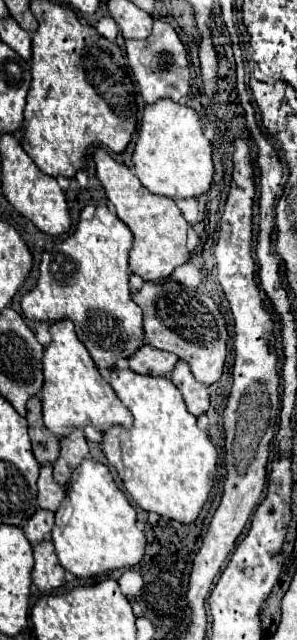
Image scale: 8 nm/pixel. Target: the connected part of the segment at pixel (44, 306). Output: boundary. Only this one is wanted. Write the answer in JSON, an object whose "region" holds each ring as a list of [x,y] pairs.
{"region":[[[87,205],[81,211],[79,225],[73,235],[69,235],[65,241],[59,241],[53,251],[45,251],[41,265],[39,265],[39,281],[33,291],[23,295],[21,307],[23,315],[31,321],[45,321],[53,325],[61,319],[71,319],[75,325],[75,333],[79,341],[87,347],[91,353],[95,365],[99,369],[117,369],[119,363],[131,357],[131,353],[137,353],[145,341],[143,333],[143,313],[139,305],[131,297],[129,287],[129,251],[133,245],[133,233],[131,229],[109,211],[105,205]]]}

